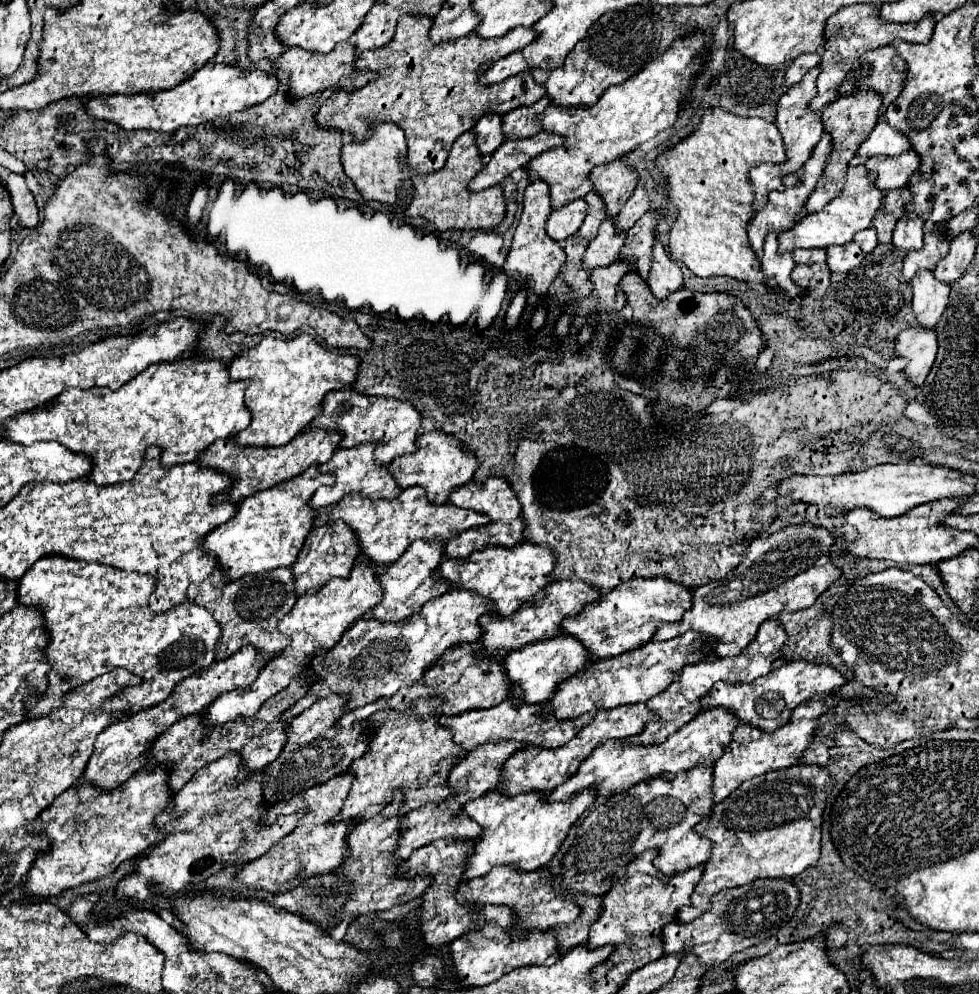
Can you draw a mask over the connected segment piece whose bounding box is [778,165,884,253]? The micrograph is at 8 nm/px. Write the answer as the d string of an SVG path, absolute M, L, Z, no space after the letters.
M856 165L848 169L846 175L846 187L842 191L840 197L836 197L832 203L828 203L822 211L812 213L808 217L804 217L800 223L796 223L796 227L792 227L790 231L780 233L778 241L780 241L780 253L786 251L794 251L794 249L814 249L814 247L830 247L830 245L844 245L848 241L852 241L852 237L862 231L868 229L872 225L874 215L878 213L878 209L882 207L884 201L884 191L880 191L876 187L876 177L872 177L866 169L866 165Z

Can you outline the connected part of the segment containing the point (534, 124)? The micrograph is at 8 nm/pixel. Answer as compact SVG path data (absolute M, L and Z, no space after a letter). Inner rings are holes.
M542 97L538 103L530 105L530 107L518 107L510 113L504 115L504 133L508 139L522 139L522 137L532 137L536 133L542 131L540 121L536 119L548 105L550 105L550 97Z

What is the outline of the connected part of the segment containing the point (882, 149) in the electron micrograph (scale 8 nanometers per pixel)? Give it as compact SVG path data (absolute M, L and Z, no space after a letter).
M880 121L874 127L874 131L870 133L868 141L864 141L864 145L860 145L858 155L862 155L862 157L890 155L892 157L892 155L904 153L910 147L912 147L912 143L910 143L910 139L902 131L894 129L886 121Z

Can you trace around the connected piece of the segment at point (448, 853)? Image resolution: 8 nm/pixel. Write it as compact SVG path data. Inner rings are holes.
M446 837L432 841L430 845L424 845L424 849L418 849L412 853L410 859L402 865L406 869L406 877L422 875L434 879L430 889L424 893L424 903L422 903L422 935L426 945L438 947L444 943L450 943L458 939L462 933L468 933L470 929L480 929L484 925L484 913L478 905L460 905L456 899L458 887L464 883L464 871L466 871L466 861L474 851L474 841L472 839L456 839L456 837Z

